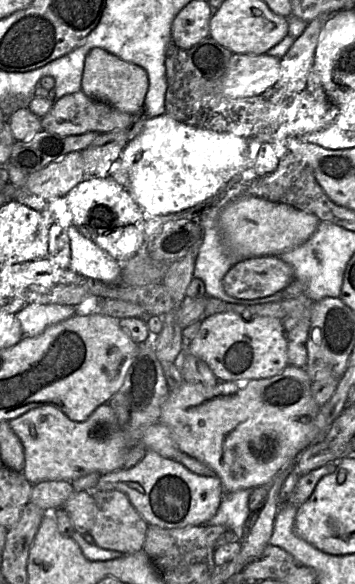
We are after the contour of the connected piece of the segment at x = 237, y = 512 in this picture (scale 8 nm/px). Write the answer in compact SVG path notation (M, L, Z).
M241 489L225 493L217 513L204 525L224 525L234 531L241 542L248 531L248 521L252 514L248 506L251 491Z

